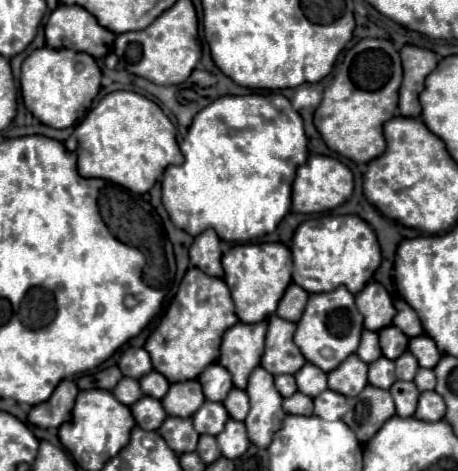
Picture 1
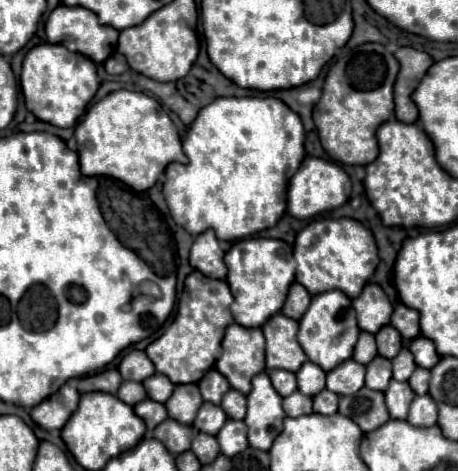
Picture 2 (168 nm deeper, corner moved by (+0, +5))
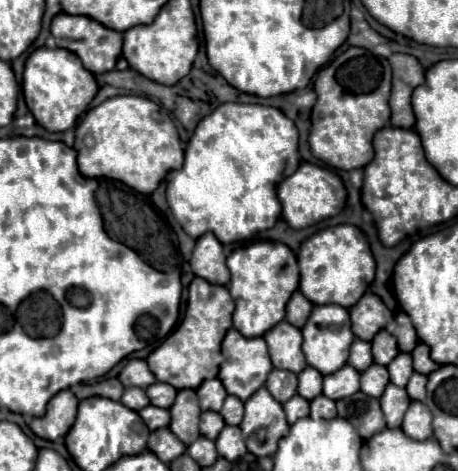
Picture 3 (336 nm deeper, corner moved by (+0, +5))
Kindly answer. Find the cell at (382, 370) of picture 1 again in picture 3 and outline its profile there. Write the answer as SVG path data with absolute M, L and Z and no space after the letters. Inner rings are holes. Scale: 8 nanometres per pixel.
M371 364L363 374L361 374L361 392L365 392L367 396L379 398L385 390L385 386L389 384L389 374L385 366L379 364Z

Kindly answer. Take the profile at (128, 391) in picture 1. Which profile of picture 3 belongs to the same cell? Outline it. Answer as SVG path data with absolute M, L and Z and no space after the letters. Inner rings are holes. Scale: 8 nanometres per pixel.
M127 388L123 398L121 398L121 404L125 404L127 408L139 412L143 406L149 404L149 398L147 398L145 390L141 390L141 388Z

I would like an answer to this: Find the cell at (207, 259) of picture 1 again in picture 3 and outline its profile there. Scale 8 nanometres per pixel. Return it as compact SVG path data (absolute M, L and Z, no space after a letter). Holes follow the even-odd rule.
M203 234L193 250L191 256L191 270L195 276L205 278L211 284L229 284L229 270L225 264L225 254L221 242L211 234Z

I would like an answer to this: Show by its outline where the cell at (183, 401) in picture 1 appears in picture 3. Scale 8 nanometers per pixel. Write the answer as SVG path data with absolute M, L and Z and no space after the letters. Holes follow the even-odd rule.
M179 390L169 412L171 412L169 430L185 446L191 446L191 442L199 438L199 416L201 416L201 408L199 408L195 390Z

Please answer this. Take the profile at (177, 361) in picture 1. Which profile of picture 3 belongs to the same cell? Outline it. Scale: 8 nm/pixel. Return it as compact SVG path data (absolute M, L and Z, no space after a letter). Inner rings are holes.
M195 278L189 286L187 312L183 322L169 334L169 338L149 354L147 364L159 382L171 384L177 390L183 388L199 388L199 384L207 378L217 378L221 358L221 340L231 328L231 316L235 310L235 302L225 286L209 284L203 278Z

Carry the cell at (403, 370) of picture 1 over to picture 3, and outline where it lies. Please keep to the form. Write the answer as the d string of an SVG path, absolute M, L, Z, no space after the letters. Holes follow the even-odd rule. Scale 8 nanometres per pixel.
M399 354L389 366L387 366L387 370L389 370L389 378L391 378L391 382L395 384L395 386L407 386L407 382L409 382L409 378L411 378L411 374L413 374L413 366L411 366L411 354Z

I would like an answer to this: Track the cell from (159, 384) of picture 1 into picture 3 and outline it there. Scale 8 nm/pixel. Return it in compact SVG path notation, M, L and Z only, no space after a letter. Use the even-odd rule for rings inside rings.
M163 382L151 384L145 392L147 392L151 404L159 406L159 408L169 408L175 402L175 396L177 396L177 390L169 384L163 384Z

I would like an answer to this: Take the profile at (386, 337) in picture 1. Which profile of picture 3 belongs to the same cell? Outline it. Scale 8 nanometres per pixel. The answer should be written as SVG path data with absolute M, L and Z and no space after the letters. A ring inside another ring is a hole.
M381 330L373 340L373 358L377 364L381 366L387 366L397 354L399 354L399 348L397 348L397 340L387 332L387 330Z

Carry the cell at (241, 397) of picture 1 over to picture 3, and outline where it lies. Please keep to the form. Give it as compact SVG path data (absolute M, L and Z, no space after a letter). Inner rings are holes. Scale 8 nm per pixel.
M227 396L219 414L223 416L225 424L239 426L239 422L243 420L243 402L237 396Z

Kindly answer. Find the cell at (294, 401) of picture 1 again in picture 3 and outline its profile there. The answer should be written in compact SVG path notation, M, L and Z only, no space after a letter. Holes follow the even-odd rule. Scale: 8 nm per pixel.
M295 394L291 400L287 400L283 404L283 410L287 414L287 422L295 424L299 418L309 416L309 402L305 398L301 398L299 394Z

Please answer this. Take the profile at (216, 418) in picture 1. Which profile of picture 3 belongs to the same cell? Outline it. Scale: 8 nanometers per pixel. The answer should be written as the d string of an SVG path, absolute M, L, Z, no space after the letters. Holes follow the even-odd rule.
M203 412L201 414L201 424L199 424L199 430L205 438L211 438L215 440L219 436L219 432L223 430L225 422L223 418L217 414L217 412Z

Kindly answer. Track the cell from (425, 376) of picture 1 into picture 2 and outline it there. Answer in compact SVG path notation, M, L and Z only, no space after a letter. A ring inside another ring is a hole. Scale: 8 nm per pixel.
M417 368L415 374L411 374L409 384L411 384L411 388L413 388L415 394L427 394L429 380L431 380L431 372L429 370L423 370L423 368Z

